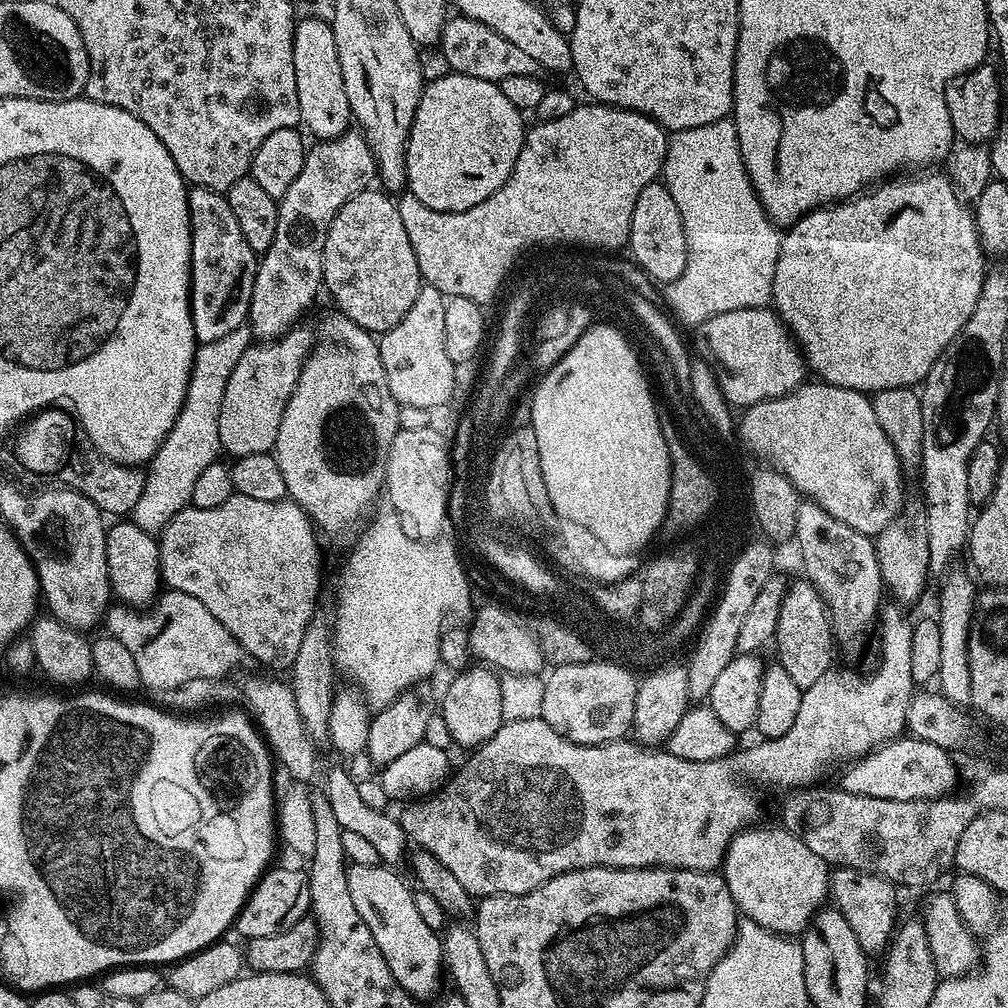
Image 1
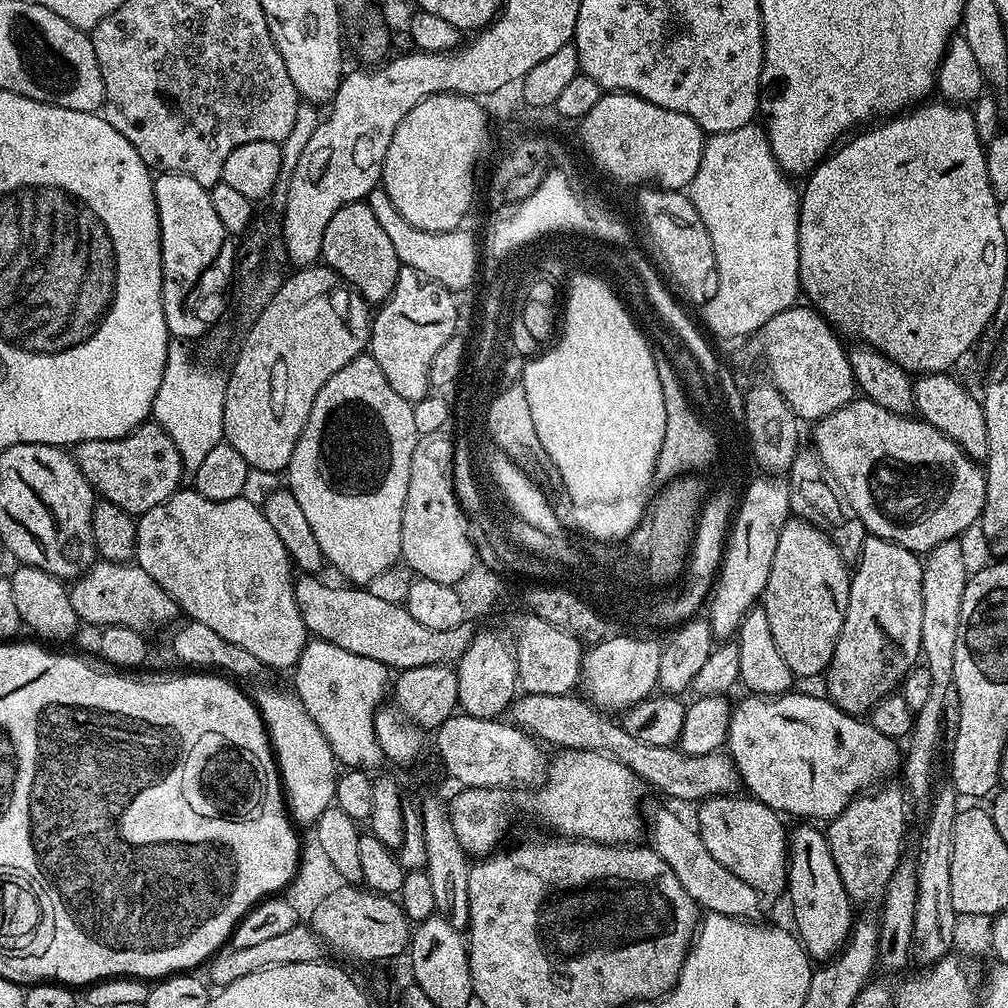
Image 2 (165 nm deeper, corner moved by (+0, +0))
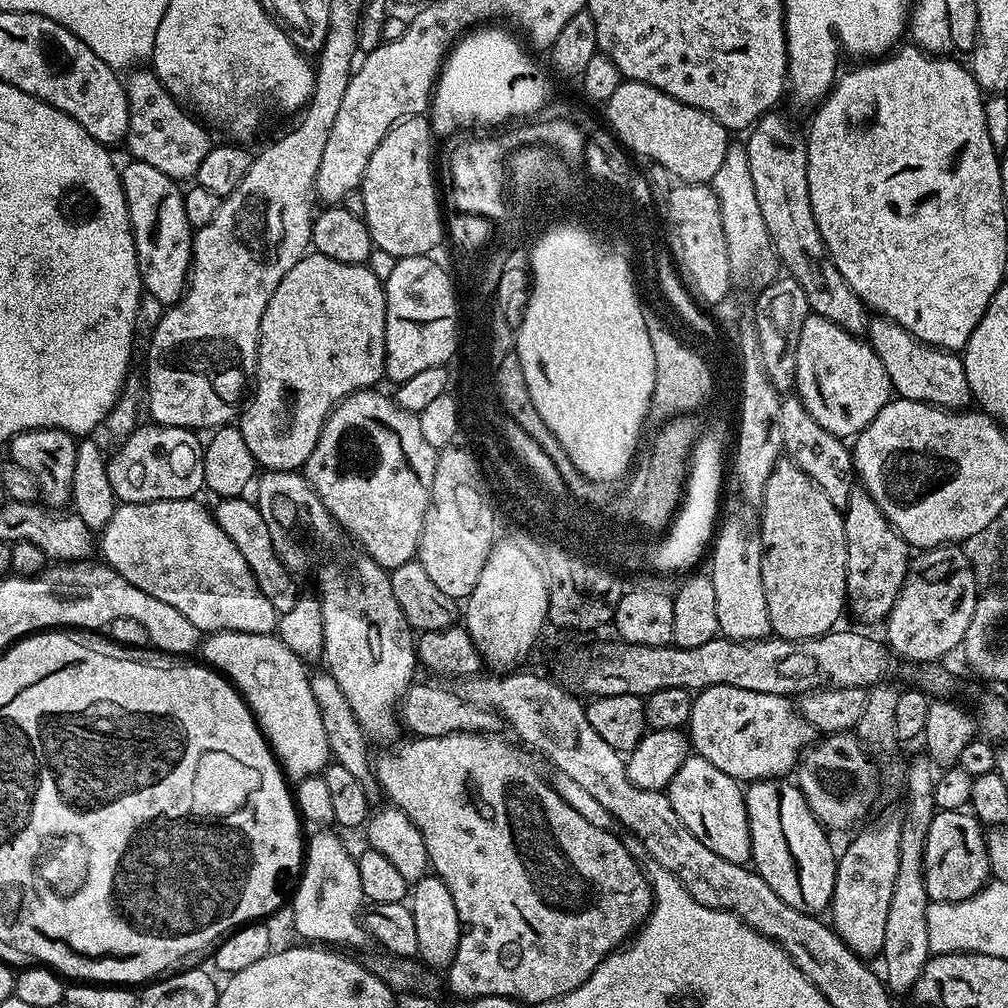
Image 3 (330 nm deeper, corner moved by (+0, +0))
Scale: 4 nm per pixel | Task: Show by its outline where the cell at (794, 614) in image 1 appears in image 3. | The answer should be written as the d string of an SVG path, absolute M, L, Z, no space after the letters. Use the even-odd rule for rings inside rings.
M782 458L779 462L774 466L774 470L770 474L770 478L767 479L766 482L766 490L764 491L764 498L762 501L762 507L764 509L760 512L760 532L758 528L758 539L760 541L760 546L762 549L762 555L760 557L760 561L762 562L762 590L766 590L766 610L770 614L770 626L772 627L773 633L781 640L805 640L806 638L818 638L819 636L825 636L827 632L833 631L837 627L836 624L840 620L840 615L843 612L846 612L846 601L848 600L848 583L846 582L846 530L844 529L844 517L842 515L841 509L838 507L836 509L836 504L831 500L830 497L827 496L826 493L823 492L824 488L821 487L819 483L811 480L798 465L796 465L796 461L791 458Z

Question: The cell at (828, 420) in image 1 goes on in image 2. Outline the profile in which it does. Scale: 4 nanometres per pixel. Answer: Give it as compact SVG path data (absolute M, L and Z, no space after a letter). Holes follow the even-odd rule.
M854 398L844 408L834 410L829 416L823 416L821 420L815 421L813 428L816 429L812 432L813 442L811 441L811 443L814 445L814 451L820 455L823 471L834 481L835 487L842 493L847 507L848 504L852 507L853 513L851 512L851 515L859 521L865 533L886 538L890 542L909 548L911 552L926 554L934 546L944 544L947 540L956 540L968 527L979 521L986 502L986 478L984 477L983 467L977 461L970 459L953 440L943 436L938 429L930 426L926 421L913 418L911 415L899 416L882 406L878 406L872 400Z

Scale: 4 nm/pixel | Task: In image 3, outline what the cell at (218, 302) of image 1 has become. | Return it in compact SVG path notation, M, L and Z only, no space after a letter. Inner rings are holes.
M129 159L127 163L128 165L120 168L120 181L130 214L132 237L144 290L160 306L171 306L183 296L188 282L188 270L192 266L194 229L186 214L184 194L181 185L162 174L162 170L154 170L154 166L146 166L146 162L141 160Z

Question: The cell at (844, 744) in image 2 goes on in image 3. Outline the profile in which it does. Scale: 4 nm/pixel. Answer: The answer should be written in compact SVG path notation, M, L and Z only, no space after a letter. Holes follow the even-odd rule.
M715 684L695 693L686 735L691 751L706 758L706 762L718 766L722 774L730 774L730 778L737 782L755 782L787 777L795 769L805 749L817 739L818 733L810 726L810 722L806 722L797 705L787 696L758 694L754 690L742 690L738 686Z

